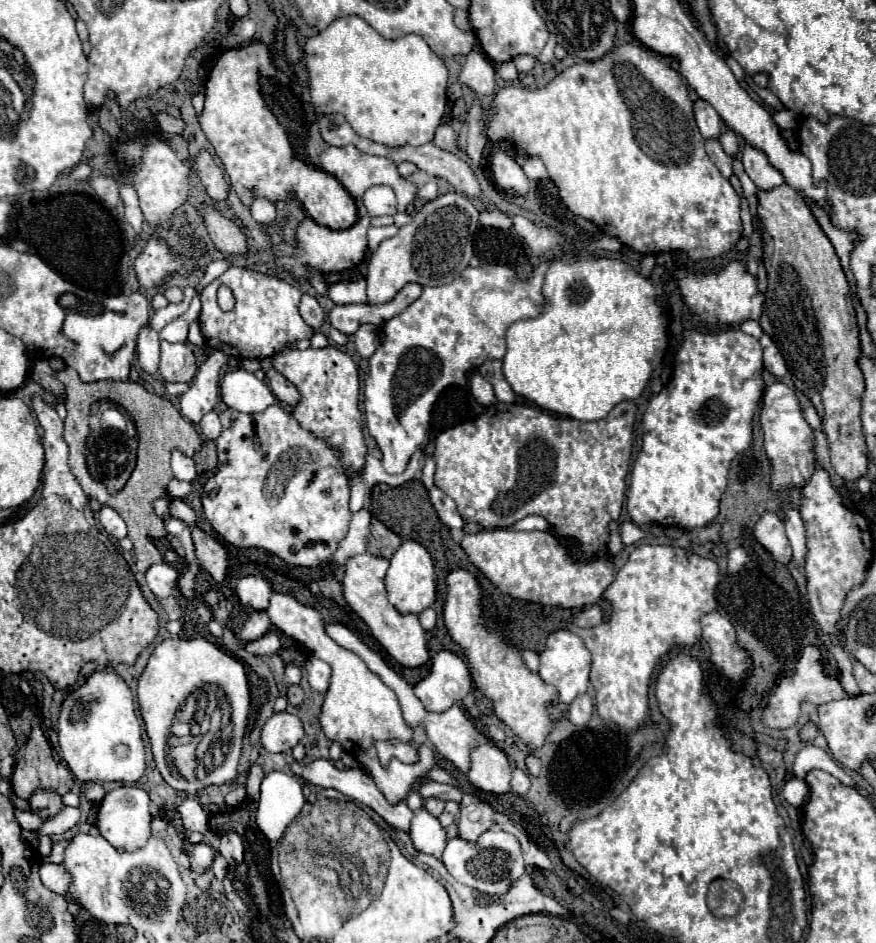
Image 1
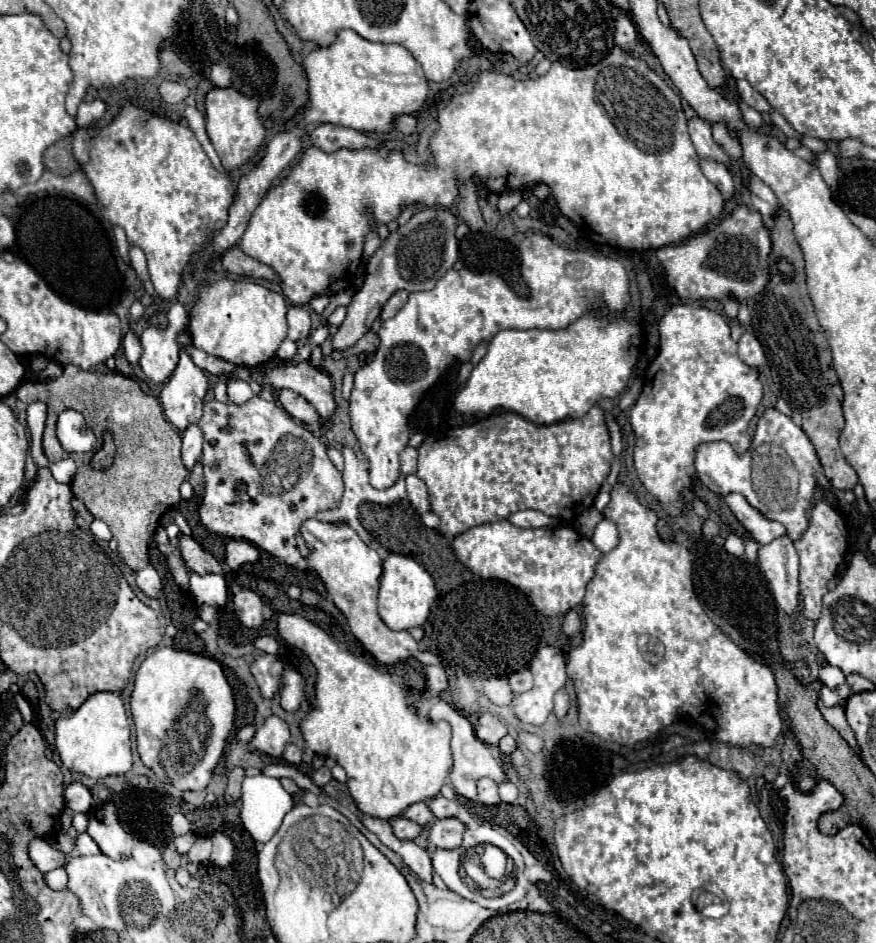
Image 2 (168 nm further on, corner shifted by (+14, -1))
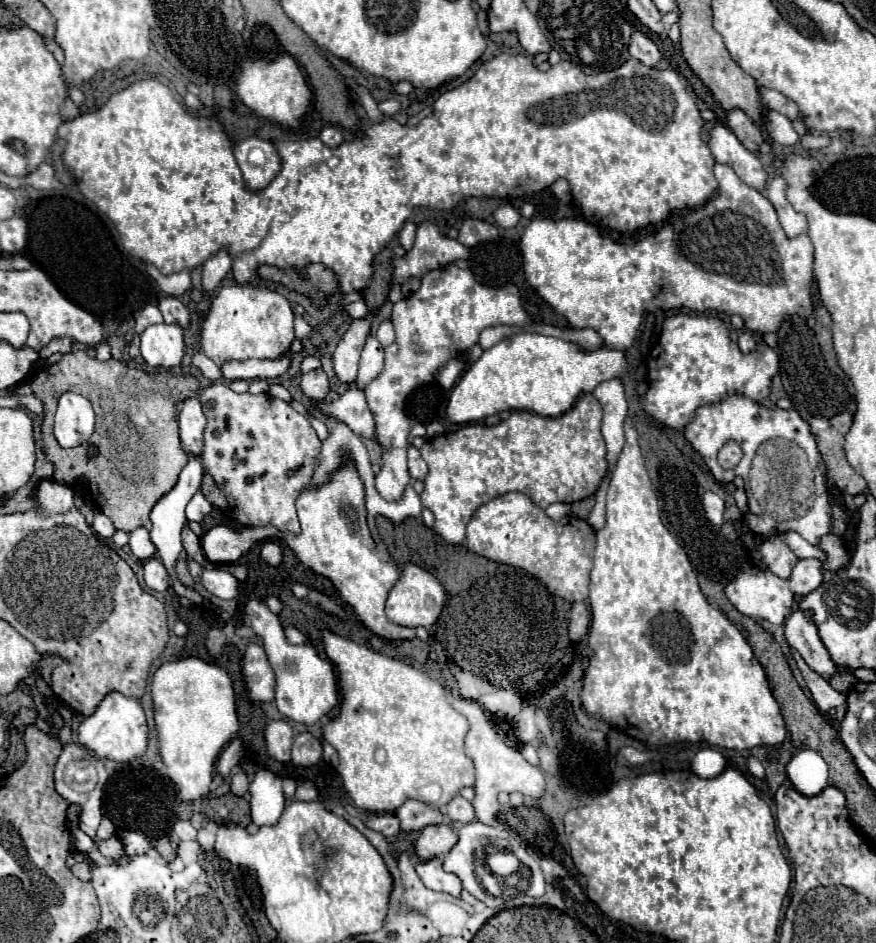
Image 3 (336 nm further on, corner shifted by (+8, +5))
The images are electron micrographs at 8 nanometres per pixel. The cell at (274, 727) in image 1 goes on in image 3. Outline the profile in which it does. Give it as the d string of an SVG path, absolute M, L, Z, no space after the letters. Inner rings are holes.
M273 720L265 728L265 742L267 742L267 752L275 760L279 760L279 762L289 762L291 760L293 730L285 720Z

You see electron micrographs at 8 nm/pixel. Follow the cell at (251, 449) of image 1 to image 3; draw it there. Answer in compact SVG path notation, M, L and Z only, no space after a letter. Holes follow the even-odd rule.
M221 382L205 388L199 400L207 416L203 468L227 498L231 519L243 526L275 526L283 534L299 534L295 500L311 484L321 454L321 440L309 418L281 398L237 394Z

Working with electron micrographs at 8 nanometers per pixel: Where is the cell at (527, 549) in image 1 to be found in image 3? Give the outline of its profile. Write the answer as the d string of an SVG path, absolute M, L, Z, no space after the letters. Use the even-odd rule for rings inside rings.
M511 492L481 506L467 524L467 548L493 562L537 576L551 594L567 602L585 602L595 552L595 530L581 518L551 520L525 494Z

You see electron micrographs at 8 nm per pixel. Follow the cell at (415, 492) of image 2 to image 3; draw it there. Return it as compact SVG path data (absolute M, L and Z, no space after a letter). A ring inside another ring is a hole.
M409 446L409 474L413 480L425 480L427 476L427 464L415 446Z

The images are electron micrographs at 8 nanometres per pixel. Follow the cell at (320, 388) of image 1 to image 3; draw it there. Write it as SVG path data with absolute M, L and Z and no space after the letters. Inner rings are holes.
M313 370L301 376L301 390L311 400L323 400L329 394L329 378L323 370Z

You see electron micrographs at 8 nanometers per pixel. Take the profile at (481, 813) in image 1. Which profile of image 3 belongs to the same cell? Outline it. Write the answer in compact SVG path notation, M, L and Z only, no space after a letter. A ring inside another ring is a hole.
M435 824L421 830L421 836L415 840L415 850L421 858L435 858L447 854L457 840L457 830L451 824Z

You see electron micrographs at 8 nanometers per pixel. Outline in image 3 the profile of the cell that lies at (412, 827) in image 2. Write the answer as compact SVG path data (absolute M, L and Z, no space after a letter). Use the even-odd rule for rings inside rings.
M381 814L381 816L363 816L363 822L385 834L385 836L397 836L401 832L401 824L399 824L399 818L395 814Z

